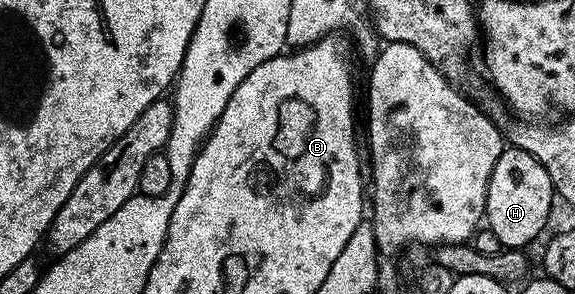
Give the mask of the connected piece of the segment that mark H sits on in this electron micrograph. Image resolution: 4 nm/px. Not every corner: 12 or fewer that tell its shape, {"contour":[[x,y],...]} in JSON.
{"contour":[[503,147],[485,223],[503,249],[525,249],[556,203],[530,153]]}

